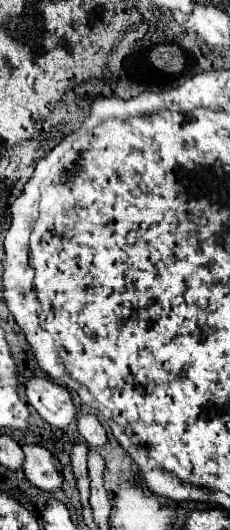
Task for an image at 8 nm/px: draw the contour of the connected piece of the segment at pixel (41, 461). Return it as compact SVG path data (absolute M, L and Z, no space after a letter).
M23 445L25 453L25 477L31 481L31 485L53 493L63 485L63 473L59 471L61 463L45 449L39 445Z

